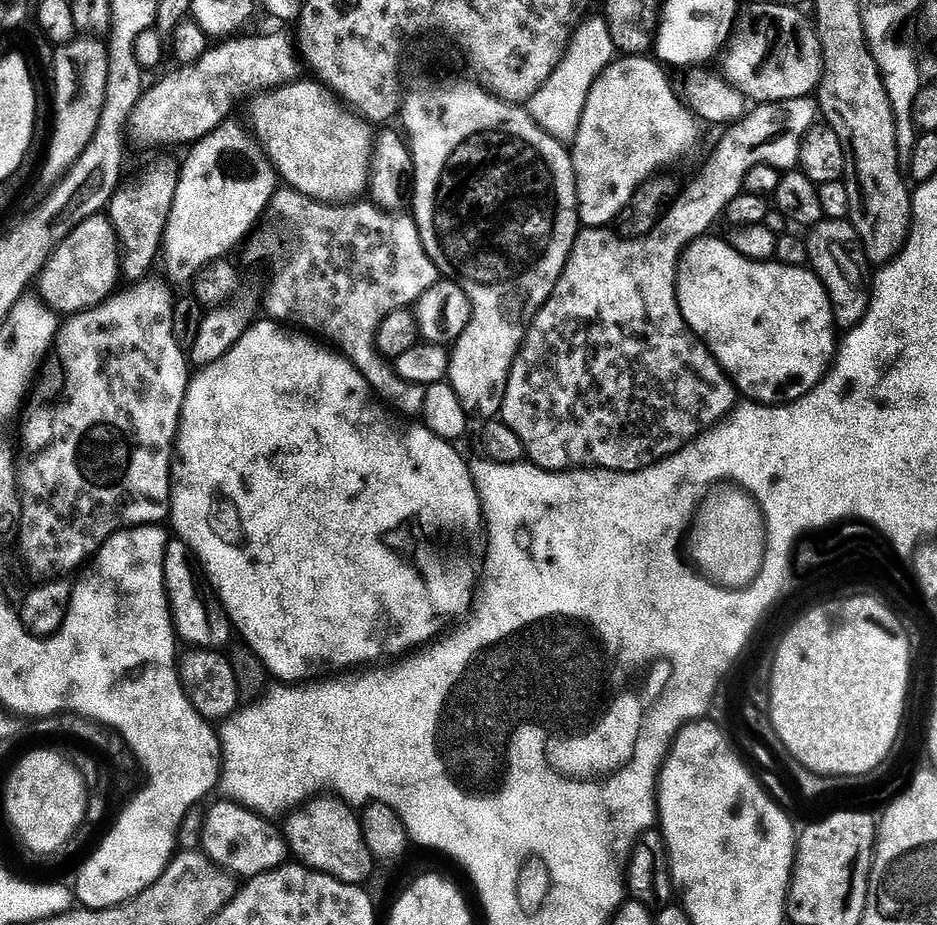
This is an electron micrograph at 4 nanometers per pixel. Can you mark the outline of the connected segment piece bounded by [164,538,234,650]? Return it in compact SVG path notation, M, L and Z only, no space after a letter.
M179 538L169 539L164 551L164 593L168 596L168 613L172 616L172 627L179 639L192 648L224 650L229 647L228 635L234 629L223 608L215 603L208 604L200 584L196 581L193 553Z

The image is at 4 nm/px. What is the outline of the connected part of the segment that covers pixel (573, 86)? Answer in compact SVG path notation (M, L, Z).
M602 18L587 20L572 33L572 40L554 74L526 101L526 111L536 127L561 142L575 141L590 90L617 55L607 22Z

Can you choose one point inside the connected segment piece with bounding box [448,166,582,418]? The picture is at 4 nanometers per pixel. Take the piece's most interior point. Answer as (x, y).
(482, 357)

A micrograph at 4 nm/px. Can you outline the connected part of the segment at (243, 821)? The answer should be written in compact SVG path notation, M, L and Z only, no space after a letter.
M223 802L207 809L204 818L202 851L219 868L231 872L237 878L261 876L270 870L280 868L290 856L287 839L271 819L265 818L238 804Z

